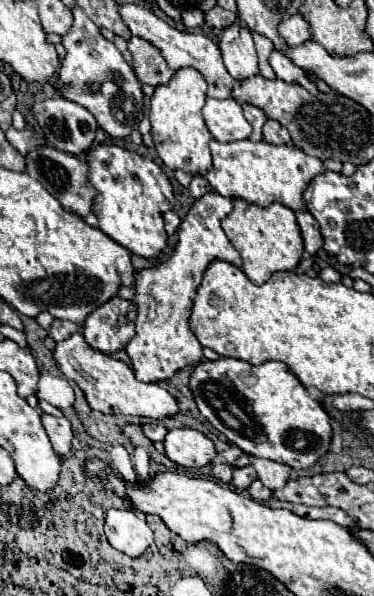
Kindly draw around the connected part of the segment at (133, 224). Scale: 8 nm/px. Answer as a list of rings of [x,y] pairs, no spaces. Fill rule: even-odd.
[[[98,144],[86,154],[90,166],[90,184],[98,196],[94,200],[94,214],[100,230],[114,242],[124,246],[136,256],[156,260],[168,246],[168,234],[164,230],[164,214],[174,210],[172,184],[158,164],[132,150]]]

